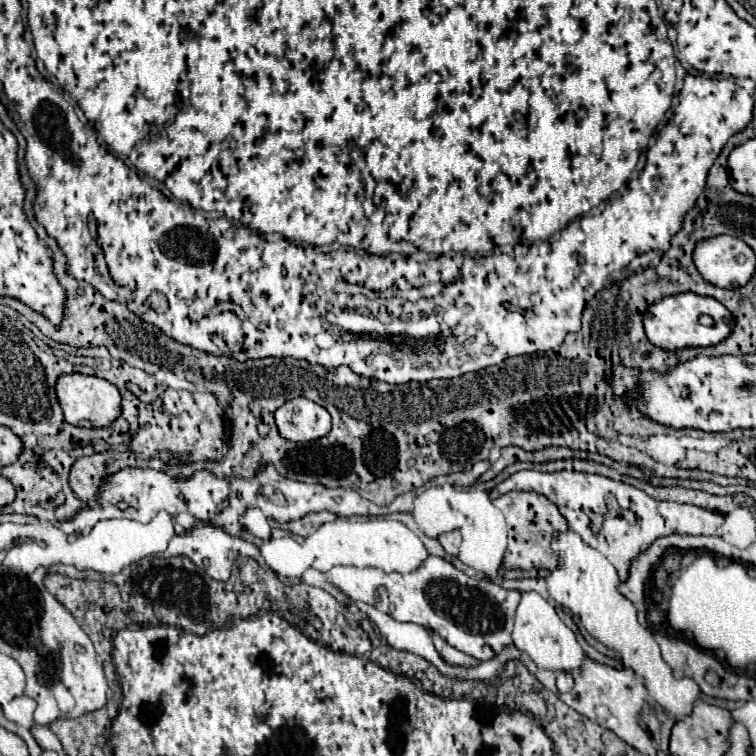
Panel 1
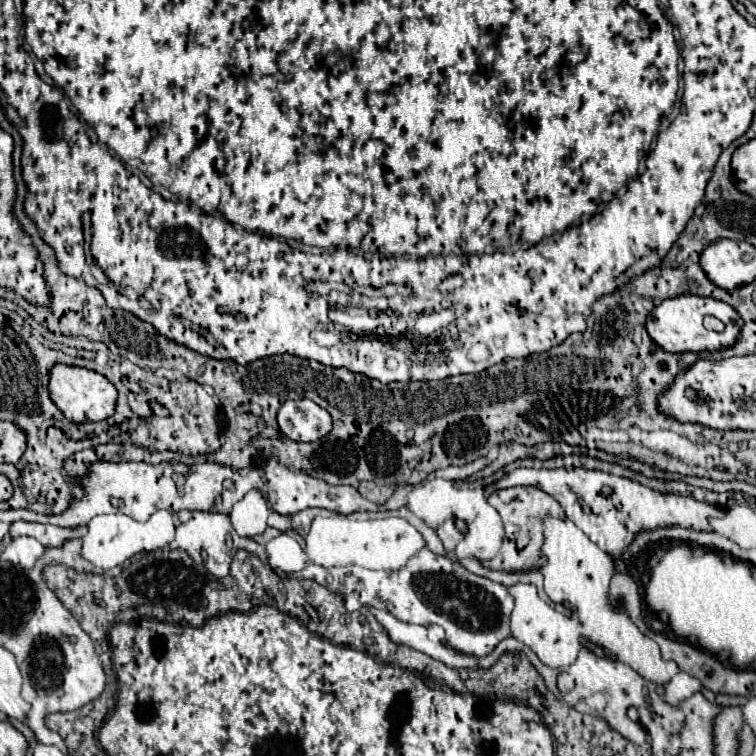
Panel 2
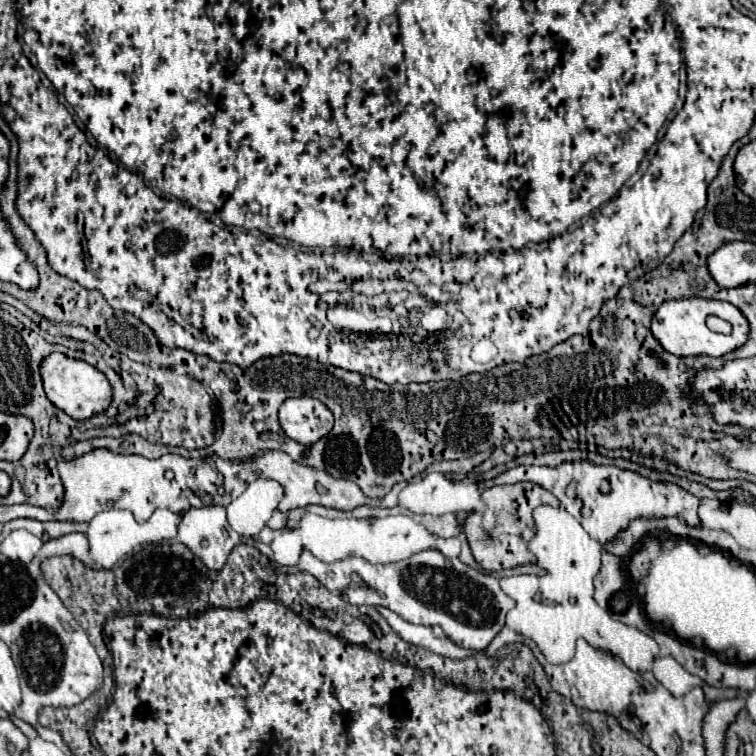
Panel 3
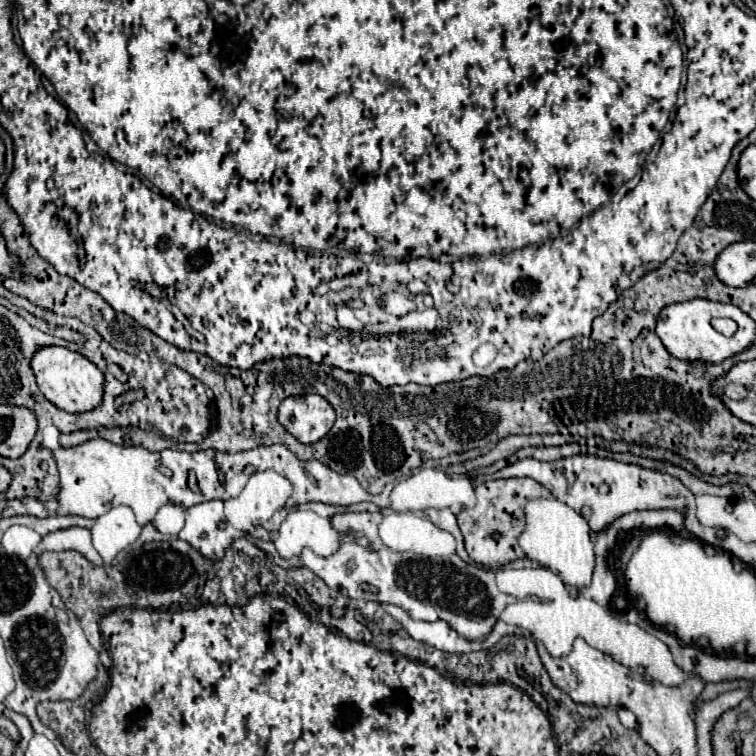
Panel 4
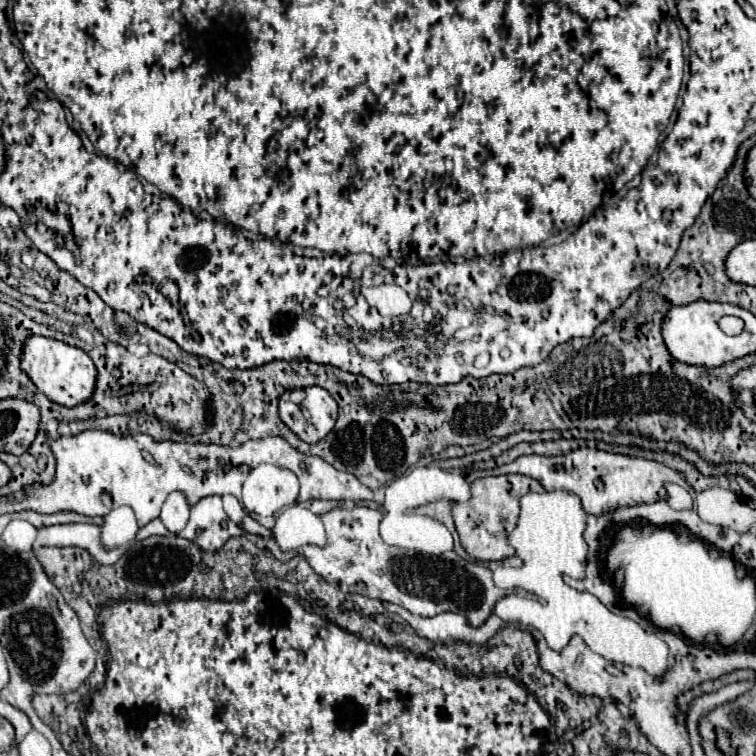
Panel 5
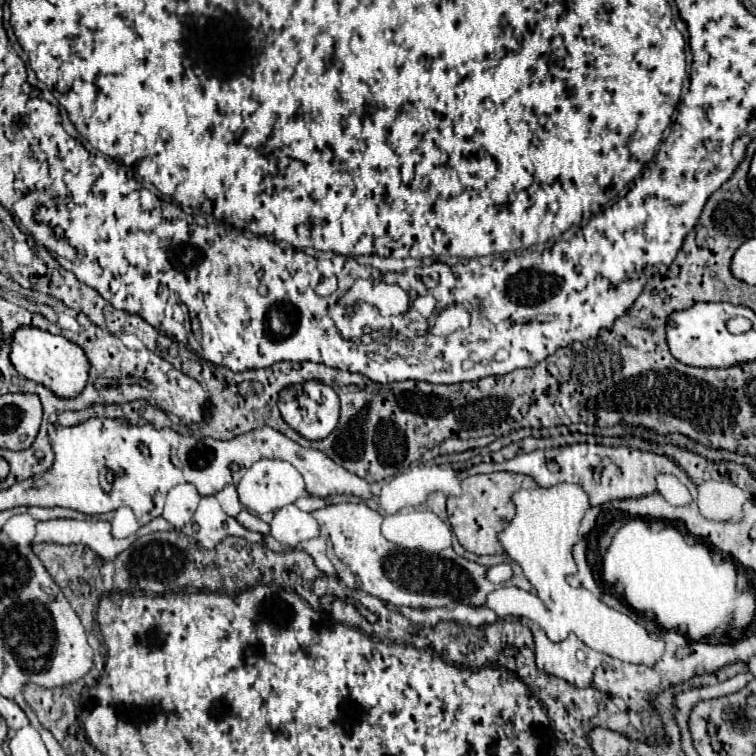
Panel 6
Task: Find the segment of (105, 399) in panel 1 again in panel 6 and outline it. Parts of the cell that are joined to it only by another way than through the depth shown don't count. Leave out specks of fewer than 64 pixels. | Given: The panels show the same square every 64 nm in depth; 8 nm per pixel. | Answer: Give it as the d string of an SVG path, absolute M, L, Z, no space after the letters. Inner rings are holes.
M18 326L14 330L12 342L10 342L10 360L12 360L12 366L24 378L44 384L56 396L64 396L64 398L76 396L76 392L84 388L88 378L88 360L84 356L84 350L78 344L70 342L60 334L50 334L48 330L34 328L34 326Z

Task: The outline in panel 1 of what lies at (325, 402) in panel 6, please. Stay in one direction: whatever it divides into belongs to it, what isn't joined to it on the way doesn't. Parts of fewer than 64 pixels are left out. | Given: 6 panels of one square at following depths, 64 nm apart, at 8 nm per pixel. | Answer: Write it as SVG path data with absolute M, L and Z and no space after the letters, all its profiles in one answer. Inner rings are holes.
M294 398L276 410L276 426L290 442L312 442L330 432L330 414L308 398Z

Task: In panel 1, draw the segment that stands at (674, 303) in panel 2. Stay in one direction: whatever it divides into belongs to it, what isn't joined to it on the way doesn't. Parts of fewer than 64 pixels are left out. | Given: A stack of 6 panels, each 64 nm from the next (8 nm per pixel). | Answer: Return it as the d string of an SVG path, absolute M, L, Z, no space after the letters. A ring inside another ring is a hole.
M684 292L676 296L666 296L660 302L652 304L646 314L644 314L644 330L648 340L664 350L682 350L682 348L706 348L706 346L716 346L722 340L726 340L732 330L734 330L734 316L732 312L720 304L716 298L708 296L698 296L694 292ZM708 314L716 320L712 328L706 328L698 322L698 316Z

